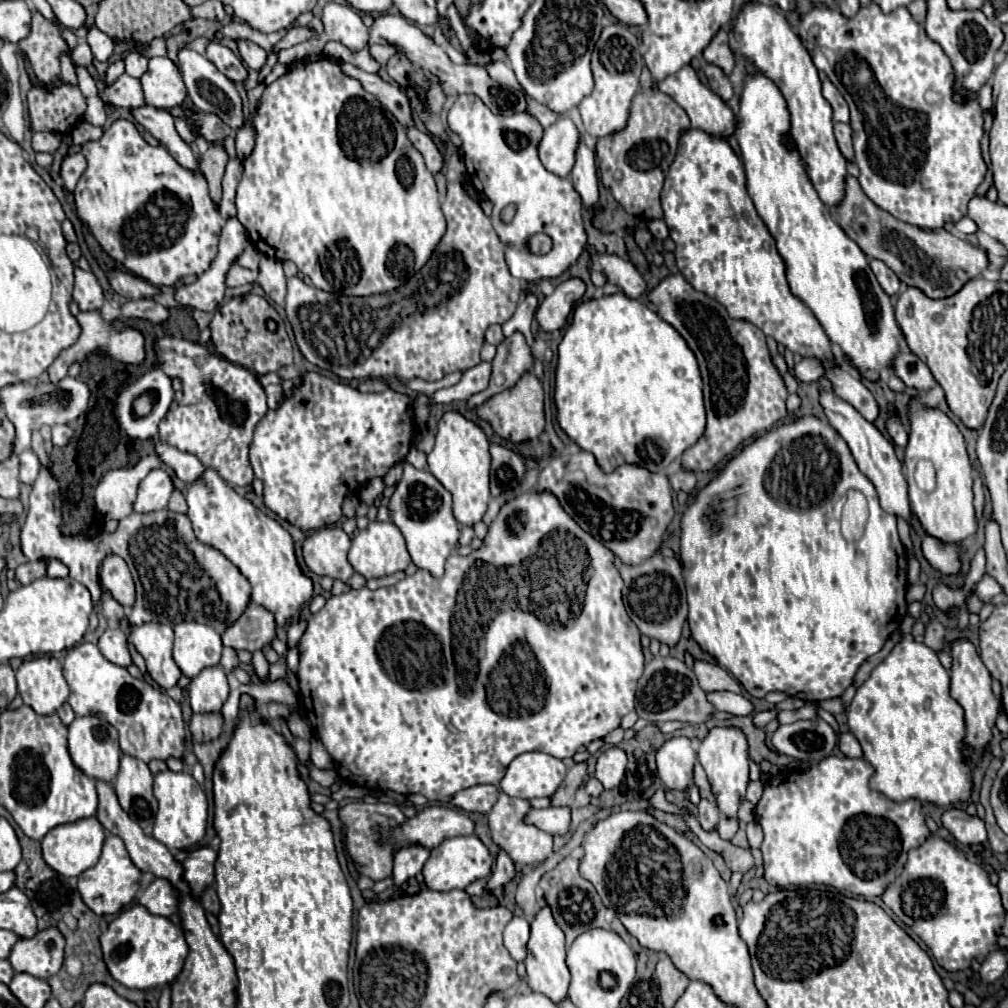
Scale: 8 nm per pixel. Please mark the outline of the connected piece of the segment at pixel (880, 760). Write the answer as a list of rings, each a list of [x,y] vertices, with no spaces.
[[[905,617],[903,639],[857,689],[847,723],[863,747],[865,759],[875,767],[871,787],[887,799],[901,803],[919,799],[933,805],[967,801],[973,791],[971,749],[965,745],[965,719],[961,705],[949,695],[949,673],[933,649],[913,641],[913,617]]]

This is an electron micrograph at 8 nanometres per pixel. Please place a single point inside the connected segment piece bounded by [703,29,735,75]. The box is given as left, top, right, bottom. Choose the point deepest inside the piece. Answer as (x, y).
(718, 52)

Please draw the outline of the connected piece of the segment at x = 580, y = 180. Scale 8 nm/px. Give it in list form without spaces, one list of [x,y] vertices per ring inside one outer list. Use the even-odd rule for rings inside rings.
[[[583,137],[577,151],[577,161],[571,171],[573,189],[581,195],[581,201],[585,207],[593,207],[599,201],[599,179],[597,179],[597,167],[595,167],[595,153],[587,149]]]

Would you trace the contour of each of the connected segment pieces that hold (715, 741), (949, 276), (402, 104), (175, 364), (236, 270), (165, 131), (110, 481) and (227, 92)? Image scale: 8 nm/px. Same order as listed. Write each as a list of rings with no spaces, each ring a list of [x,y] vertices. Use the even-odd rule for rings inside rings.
[[[713,727],[701,741],[697,757],[709,777],[709,783],[717,797],[719,811],[725,817],[735,817],[749,783],[749,743],[745,733],[737,727]]]
[[[845,177],[845,189],[843,201],[833,209],[833,219],[867,257],[881,259],[905,285],[919,287],[925,291],[925,295],[941,299],[959,291],[967,279],[979,277],[987,267],[987,253],[983,249],[973,247],[945,229],[921,229],[893,217],[863,193],[855,177]]]
[[[343,63],[343,71],[347,71],[347,75],[355,75],[355,79],[359,79],[363,83],[363,87],[367,87],[367,91],[371,91],[397,117],[397,121],[405,129],[409,129],[409,125],[413,121],[411,105],[409,105],[405,91],[401,91],[401,87],[397,83],[389,83],[383,77],[379,77],[377,73],[365,73],[365,71],[353,67],[351,63]]]
[[[163,337],[155,343],[155,353],[159,357],[163,371],[183,381],[183,399],[180,403],[174,402],[168,414],[159,423],[159,439],[179,451],[197,455],[205,467],[217,471],[229,485],[237,485],[237,487],[251,485],[253,471],[251,471],[251,465],[247,463],[247,451],[249,451],[255,423],[259,423],[259,419],[267,413],[267,397],[257,377],[249,369],[233,365],[221,355],[211,355],[203,345],[187,339]]]
[[[237,261],[229,267],[229,271],[227,271],[227,279],[225,279],[225,285],[229,287],[229,289],[233,289],[233,287],[241,287],[241,285],[245,285],[245,283],[253,283],[255,279],[257,279],[257,271],[251,271],[249,274],[245,272],[246,275],[242,275],[242,267],[238,264]]]
[[[143,105],[143,107],[133,107],[129,109],[131,115],[135,117],[137,123],[141,123],[151,135],[155,135],[161,145],[165,145],[171,155],[187,169],[193,169],[193,171],[199,171],[197,167],[197,157],[195,153],[191,151],[191,147],[179,137],[179,133],[175,131],[175,125],[173,125],[173,115],[167,113],[167,111],[159,111],[159,109],[153,109],[151,105]]]
[[[157,453],[141,459],[133,469],[115,469],[109,471],[95,489],[97,509],[107,519],[123,519],[133,511],[133,503],[137,497],[139,481],[155,467],[161,467],[163,461]]]
[[[181,49],[179,67],[181,67],[181,75],[183,75],[183,81],[187,85],[187,93],[193,101],[193,105],[197,105],[205,113],[215,113],[233,131],[241,129],[247,123],[245,115],[243,115],[243,101],[241,101],[237,87],[207,57],[203,57],[191,49]]]

